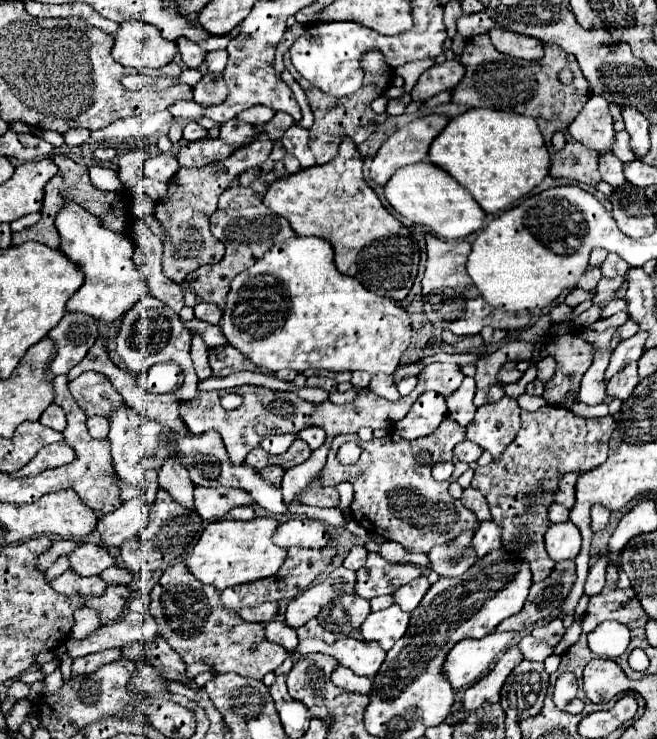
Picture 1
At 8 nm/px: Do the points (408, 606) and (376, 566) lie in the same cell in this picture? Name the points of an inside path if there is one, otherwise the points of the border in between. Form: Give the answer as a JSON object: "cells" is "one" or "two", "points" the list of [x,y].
{"cells":"two","points":[[392,595],[392,591],[395,591],[399,586],[417,580],[422,575]]}

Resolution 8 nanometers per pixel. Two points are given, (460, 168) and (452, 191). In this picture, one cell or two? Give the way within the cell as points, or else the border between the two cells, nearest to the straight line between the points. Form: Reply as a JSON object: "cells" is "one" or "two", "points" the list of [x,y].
{"cells":"two","points":[[427,160],[436,164],[445,172],[452,174],[453,178],[461,186],[467,188],[488,217]]}

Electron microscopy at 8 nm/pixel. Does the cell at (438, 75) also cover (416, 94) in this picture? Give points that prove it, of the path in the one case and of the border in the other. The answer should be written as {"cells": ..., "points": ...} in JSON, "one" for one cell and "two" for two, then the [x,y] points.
{"cells":"one","points":[[430,86]]}

